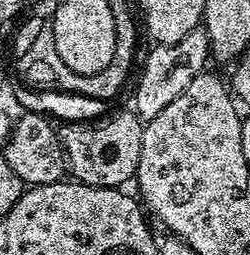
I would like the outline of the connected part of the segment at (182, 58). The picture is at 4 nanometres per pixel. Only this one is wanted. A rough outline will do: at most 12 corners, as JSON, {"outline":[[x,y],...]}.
{"outline":[[208,34],[156,44],[136,84],[147,122],[190,86],[210,60]]}

